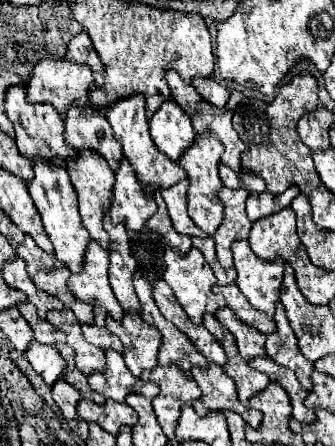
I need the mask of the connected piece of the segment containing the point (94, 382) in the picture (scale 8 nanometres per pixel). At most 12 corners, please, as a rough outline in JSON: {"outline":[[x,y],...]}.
{"outline":[[106,352],[106,372],[88,378],[90,388],[116,402],[128,394],[152,400],[156,384],[132,376],[122,354]]}

